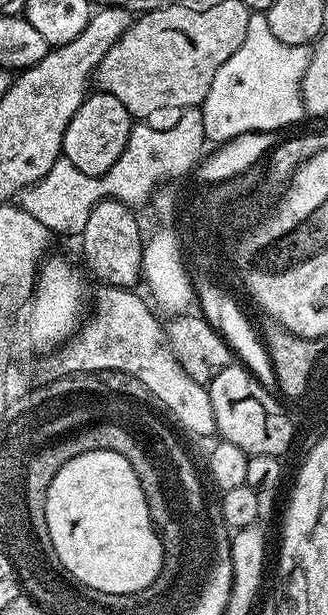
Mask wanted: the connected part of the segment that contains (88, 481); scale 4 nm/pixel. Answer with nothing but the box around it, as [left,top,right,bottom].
[46,450,164,594]

